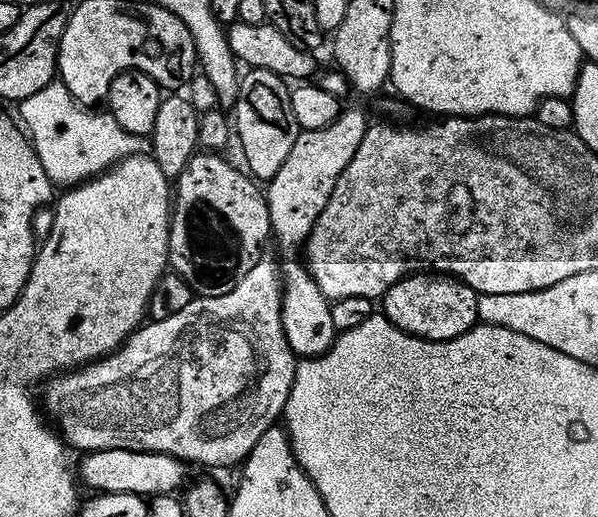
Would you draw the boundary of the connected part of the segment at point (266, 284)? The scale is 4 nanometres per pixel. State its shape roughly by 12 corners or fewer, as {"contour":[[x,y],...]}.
{"contour":[[281,267],[55,373],[68,448],[242,464],[297,357]]}

